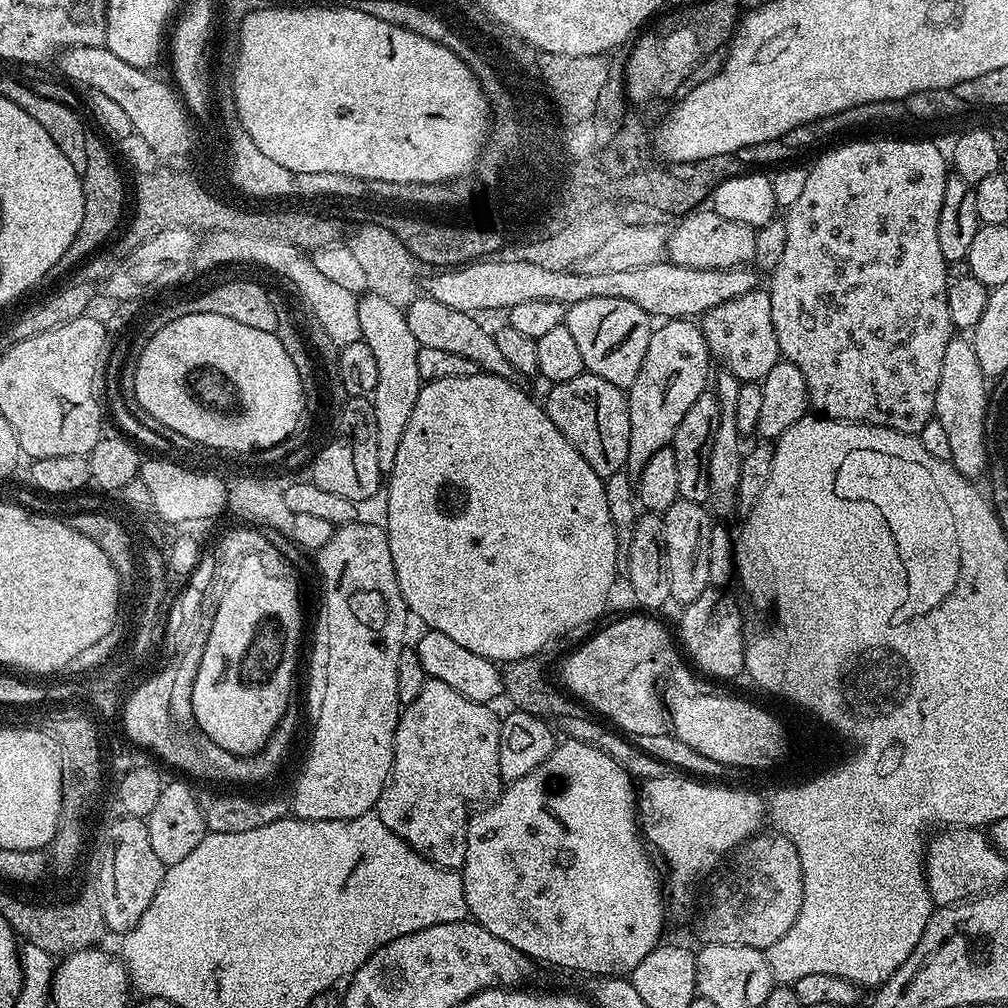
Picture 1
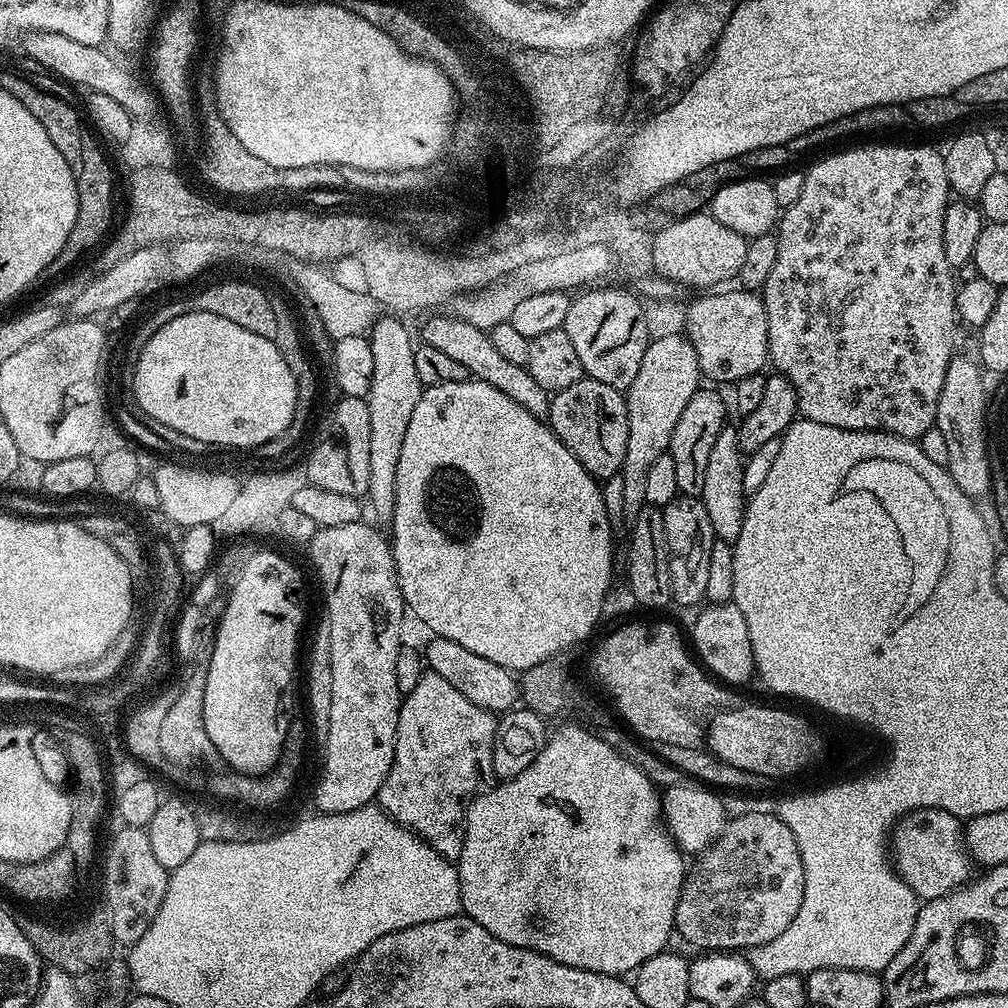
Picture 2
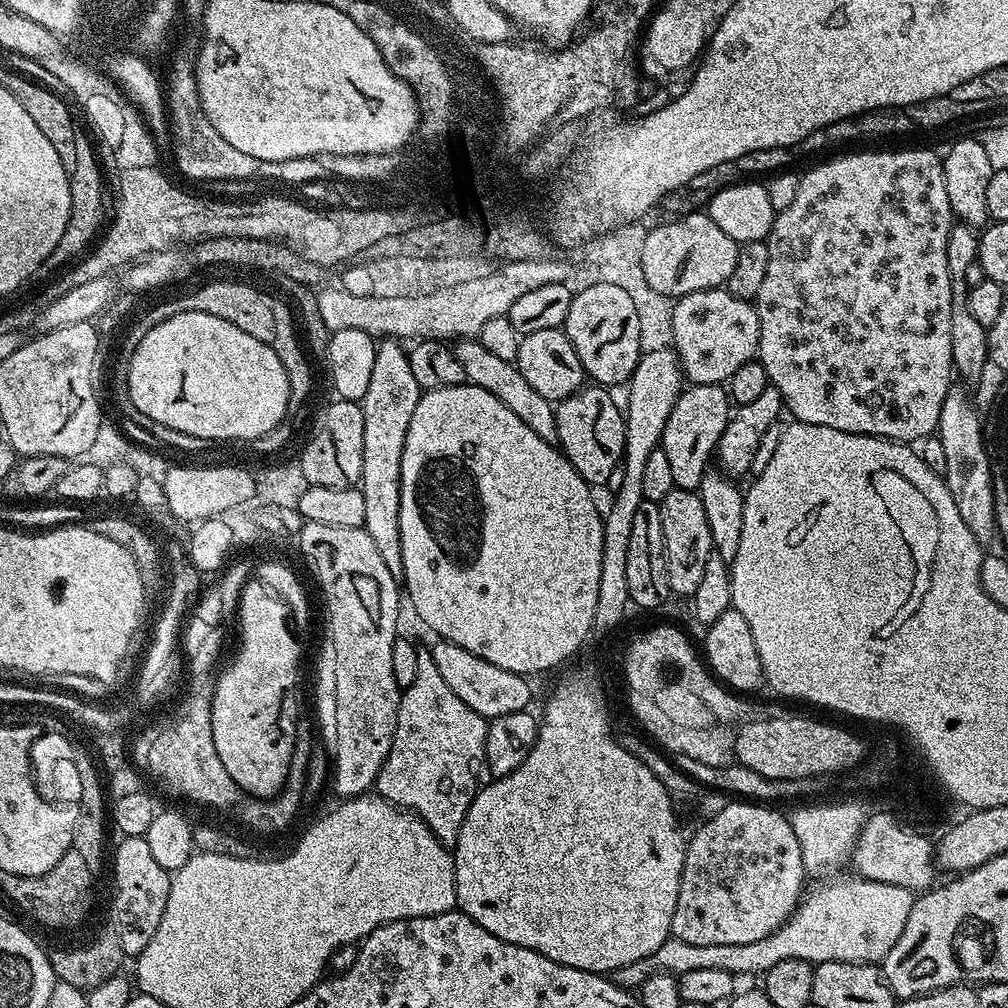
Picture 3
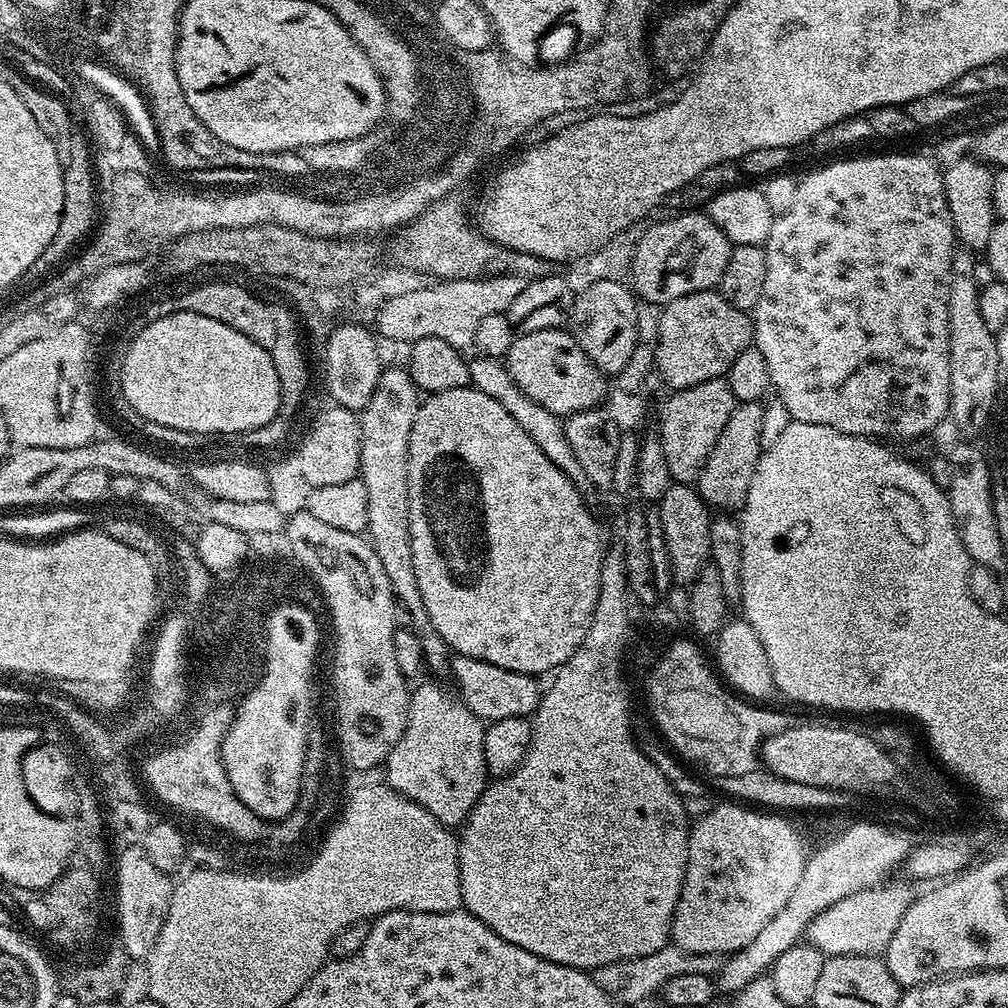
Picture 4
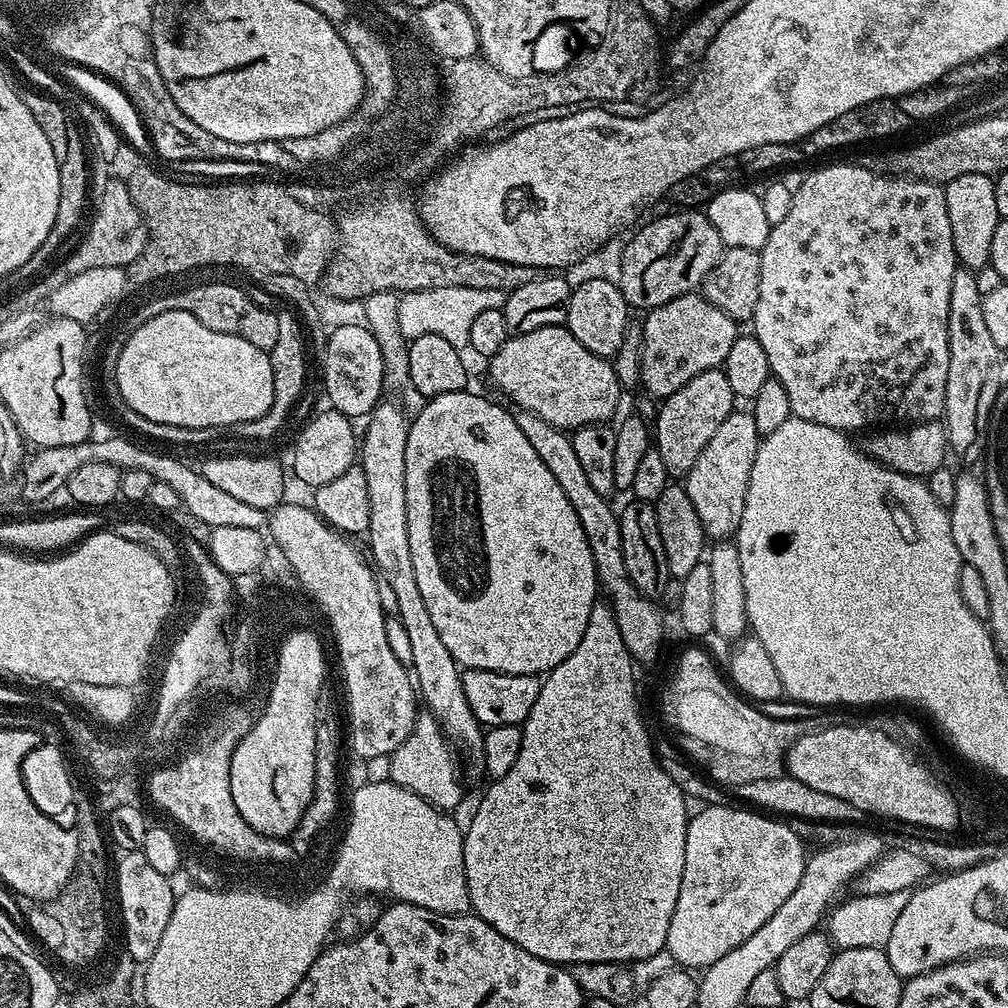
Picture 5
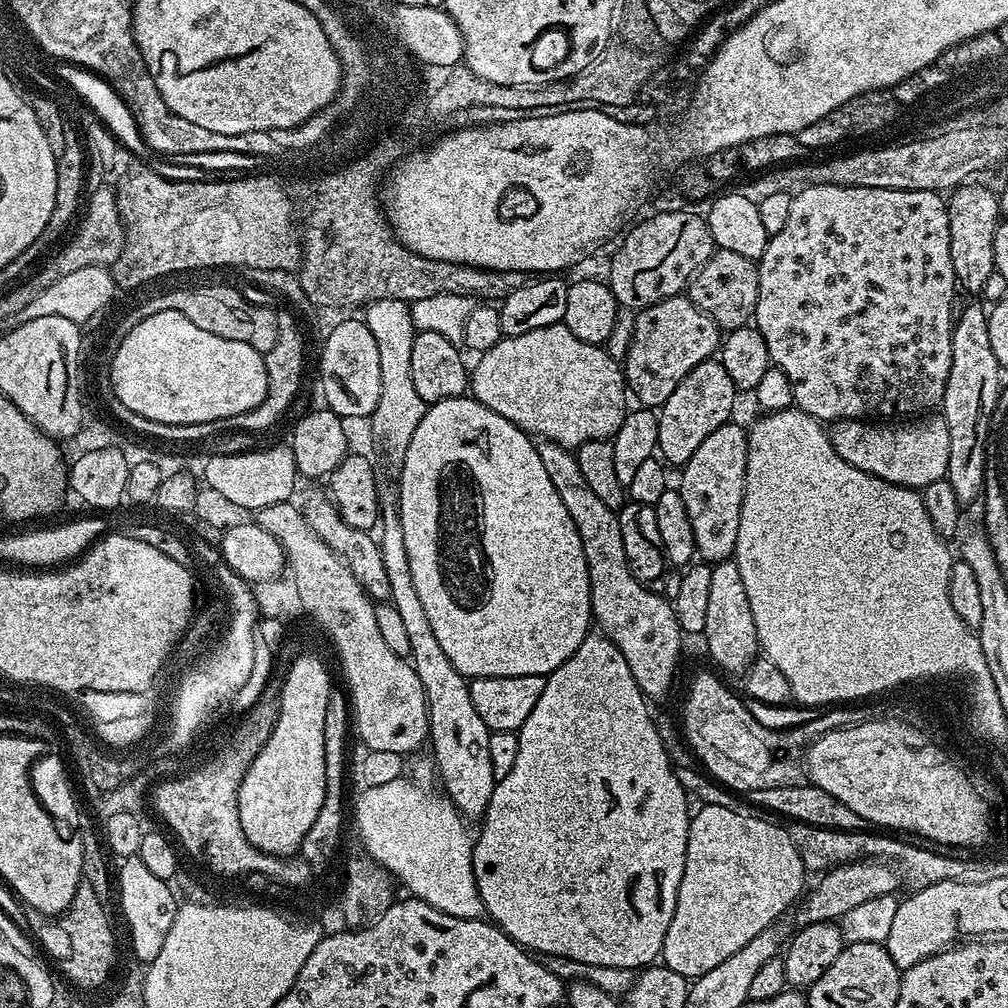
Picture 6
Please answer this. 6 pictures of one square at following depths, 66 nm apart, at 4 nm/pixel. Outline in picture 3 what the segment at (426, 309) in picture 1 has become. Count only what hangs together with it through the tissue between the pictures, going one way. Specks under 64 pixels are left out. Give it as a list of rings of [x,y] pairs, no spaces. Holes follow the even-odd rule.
[[[476,338],[457,339],[454,351],[458,362],[462,362],[462,370],[466,370],[467,383],[477,384],[482,390],[490,390],[490,394],[494,394],[502,406],[514,410],[514,414],[518,414],[518,418],[522,418],[522,422],[526,422],[526,426],[530,426],[538,438],[551,442],[556,440],[556,410],[553,401],[542,398],[542,394],[538,394],[538,390],[534,390],[534,386],[522,378],[513,361],[496,357]]]

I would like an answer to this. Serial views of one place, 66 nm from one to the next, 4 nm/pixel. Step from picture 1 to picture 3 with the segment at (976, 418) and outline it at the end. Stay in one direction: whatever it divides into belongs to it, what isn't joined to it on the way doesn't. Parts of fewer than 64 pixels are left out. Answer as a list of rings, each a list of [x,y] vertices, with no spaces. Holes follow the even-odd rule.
[[[954,386],[946,394],[946,402],[942,402],[940,427],[938,435],[946,453],[946,474],[944,483],[948,485],[950,494],[962,514],[966,526],[970,526],[970,534],[988,546],[996,532],[996,507],[994,506],[994,485],[992,483],[991,462],[987,456],[987,446],[984,445],[984,426],[982,416],[976,413],[972,400],[960,389]]]

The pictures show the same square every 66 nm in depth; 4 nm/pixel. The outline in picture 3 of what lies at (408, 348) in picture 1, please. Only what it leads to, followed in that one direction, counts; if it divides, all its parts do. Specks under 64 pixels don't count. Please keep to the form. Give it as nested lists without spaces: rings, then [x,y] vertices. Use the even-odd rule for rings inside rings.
[[[384,338],[377,343],[374,371],[370,374],[370,386],[366,386],[366,394],[360,404],[364,433],[362,438],[362,474],[359,490],[364,499],[366,509],[365,530],[374,541],[386,570],[398,582],[403,581],[404,566],[402,560],[402,534],[400,533],[400,479],[402,478],[402,450],[406,446],[406,430],[410,430],[410,418],[414,418],[414,406],[418,406],[422,390],[414,374],[410,371],[408,352],[399,339]]]

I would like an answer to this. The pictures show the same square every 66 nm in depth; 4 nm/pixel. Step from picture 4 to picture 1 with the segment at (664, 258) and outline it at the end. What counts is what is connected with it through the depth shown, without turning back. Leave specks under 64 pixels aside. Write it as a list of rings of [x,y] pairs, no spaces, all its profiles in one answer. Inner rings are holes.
[[[692,210],[680,221],[676,229],[671,229],[668,238],[667,259],[678,266],[690,266],[694,270],[716,270],[739,268],[755,261],[754,242],[756,229],[742,222],[730,222],[722,214],[711,210]]]

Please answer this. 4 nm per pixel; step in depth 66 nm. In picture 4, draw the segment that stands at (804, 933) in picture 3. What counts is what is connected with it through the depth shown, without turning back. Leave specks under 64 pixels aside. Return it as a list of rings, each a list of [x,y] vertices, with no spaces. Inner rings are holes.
[[[888,887],[868,888],[865,892],[850,894],[850,898],[842,898],[842,902],[834,902],[834,906],[822,910],[822,914],[810,922],[806,933],[807,943],[822,950],[825,957],[883,953],[890,938],[894,938],[894,930],[898,930],[898,922],[902,922],[902,914],[906,914],[914,899],[913,893],[908,893],[904,888]],[[671,942],[663,944],[654,954],[642,954],[634,958],[626,958],[618,962],[610,962],[601,968],[591,969],[590,975],[599,989],[609,996],[615,1005],[640,1004],[648,1000],[652,995],[659,993],[670,978],[678,978],[682,974],[706,974],[715,977],[720,971],[722,963],[721,953],[694,954],[682,950]]]

